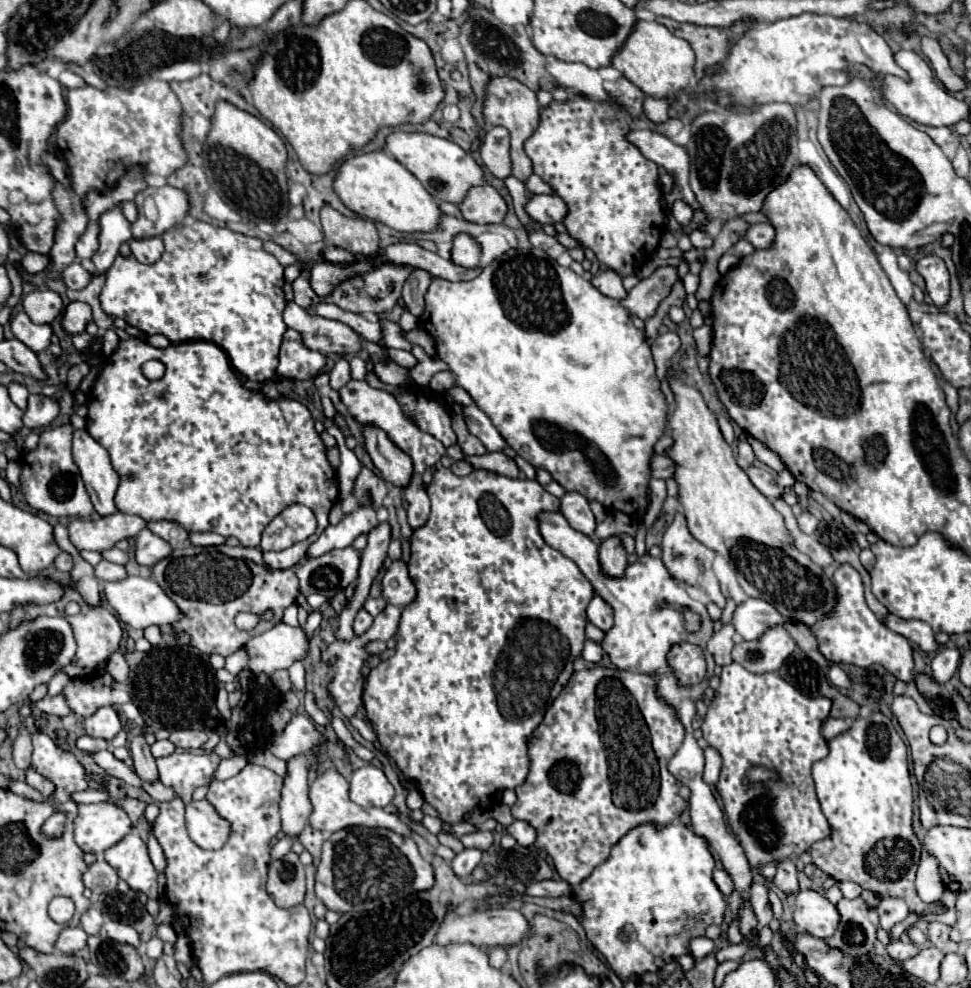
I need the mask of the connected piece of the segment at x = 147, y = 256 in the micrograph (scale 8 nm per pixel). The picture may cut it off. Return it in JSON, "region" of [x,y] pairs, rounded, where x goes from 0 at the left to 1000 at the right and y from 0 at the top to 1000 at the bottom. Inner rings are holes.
{"region":[[[157,240],[157,242],[146,242],[146,244],[140,244],[136,242],[134,244],[134,252],[136,252],[136,258],[148,266],[148,268],[154,268],[159,264],[163,264],[167,260],[167,254],[169,254],[169,246],[165,240]]]}

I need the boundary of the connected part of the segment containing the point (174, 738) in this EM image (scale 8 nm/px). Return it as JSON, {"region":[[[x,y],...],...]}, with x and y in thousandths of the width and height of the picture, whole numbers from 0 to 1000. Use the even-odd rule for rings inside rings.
{"region":[[[181,738],[181,740],[175,742],[175,750],[185,758],[206,758],[214,750],[214,744],[210,740]]]}

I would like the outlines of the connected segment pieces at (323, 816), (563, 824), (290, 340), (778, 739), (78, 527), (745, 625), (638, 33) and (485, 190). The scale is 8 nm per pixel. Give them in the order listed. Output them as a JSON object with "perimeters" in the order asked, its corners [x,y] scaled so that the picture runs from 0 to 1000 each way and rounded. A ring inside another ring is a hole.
{"perimeters":[[[[338,778],[325,786],[325,790],[319,795],[319,811],[321,811],[323,819],[321,819],[321,825],[317,831],[323,839],[327,839],[332,843],[340,845],[340,843],[346,843],[350,839],[356,839],[356,837],[381,837],[381,839],[395,837],[395,839],[402,839],[410,845],[418,845],[418,847],[424,845],[424,839],[410,825],[398,823],[391,817],[375,819],[375,817],[363,813],[358,807],[358,790],[346,778]]],[[[610,675],[610,677],[604,677],[604,679],[597,679],[597,681],[591,681],[585,689],[585,693],[579,697],[577,705],[568,712],[568,716],[562,720],[560,724],[560,730],[554,734],[554,738],[550,740],[548,748],[546,748],[546,758],[544,758],[544,764],[546,764],[546,782],[542,786],[542,790],[538,795],[533,795],[531,801],[531,813],[527,817],[527,827],[529,829],[538,829],[542,833],[546,833],[554,847],[550,851],[550,855],[558,861],[562,861],[568,871],[571,871],[571,878],[575,882],[575,886],[585,892],[585,894],[599,894],[614,876],[622,873],[626,867],[628,867],[628,859],[653,837],[657,835],[663,835],[663,833],[671,833],[671,835],[690,835],[692,831],[696,831],[702,821],[706,819],[706,811],[698,805],[698,790],[696,786],[690,784],[690,780],[686,778],[688,774],[688,768],[698,760],[698,754],[702,754],[704,750],[704,734],[698,730],[698,724],[696,724],[696,718],[686,714],[678,701],[676,701],[676,687],[669,685],[669,683],[663,683],[663,681],[651,681],[651,679],[639,679],[639,677],[624,677],[624,675]]],[[[295,333],[292,345],[288,351],[288,367],[286,367],[286,380],[295,384],[323,384],[334,376],[336,371],[336,359],[330,355],[315,353],[311,349],[311,339],[303,333]]],[[[752,671],[744,675],[742,697],[737,699],[737,707],[731,712],[727,728],[723,732],[725,748],[731,756],[735,756],[744,768],[742,788],[737,793],[737,801],[746,811],[746,821],[750,825],[750,833],[760,847],[762,855],[768,861],[768,867],[774,878],[785,878],[791,871],[801,873],[801,882],[797,888],[797,896],[805,900],[809,906],[822,902],[822,884],[820,884],[820,867],[834,859],[836,853],[855,845],[855,835],[844,821],[842,807],[836,790],[836,774],[853,764],[851,748],[847,746],[847,732],[855,722],[855,710],[851,705],[830,705],[814,691],[809,691],[799,681],[772,681],[760,671]],[[787,774],[795,776],[801,782],[801,790],[766,795],[766,782],[777,776]]],[[[117,519],[113,523],[105,523],[101,527],[95,525],[78,525],[70,531],[72,548],[80,558],[111,558],[122,548],[140,544],[146,535],[150,535],[150,527],[142,521]]],[[[768,606],[756,618],[754,633],[768,649],[781,647],[791,635],[805,631],[805,622],[785,606]]],[[[657,21],[639,54],[630,60],[630,68],[651,82],[663,96],[674,100],[690,100],[690,104],[694,104],[698,94],[704,92],[715,78],[715,52],[684,25],[674,21]]],[[[496,187],[486,189],[482,193],[480,201],[474,205],[474,214],[480,224],[501,228],[501,226],[517,226],[523,210],[509,189]]]]}

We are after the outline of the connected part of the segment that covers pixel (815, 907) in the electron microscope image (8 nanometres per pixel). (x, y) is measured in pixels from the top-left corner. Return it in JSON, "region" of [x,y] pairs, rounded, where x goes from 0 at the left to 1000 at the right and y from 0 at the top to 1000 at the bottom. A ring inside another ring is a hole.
{"region":[[[830,900],[820,906],[818,934],[830,944],[844,950],[853,950],[861,942],[863,932],[865,932],[863,920],[842,902]]]}

